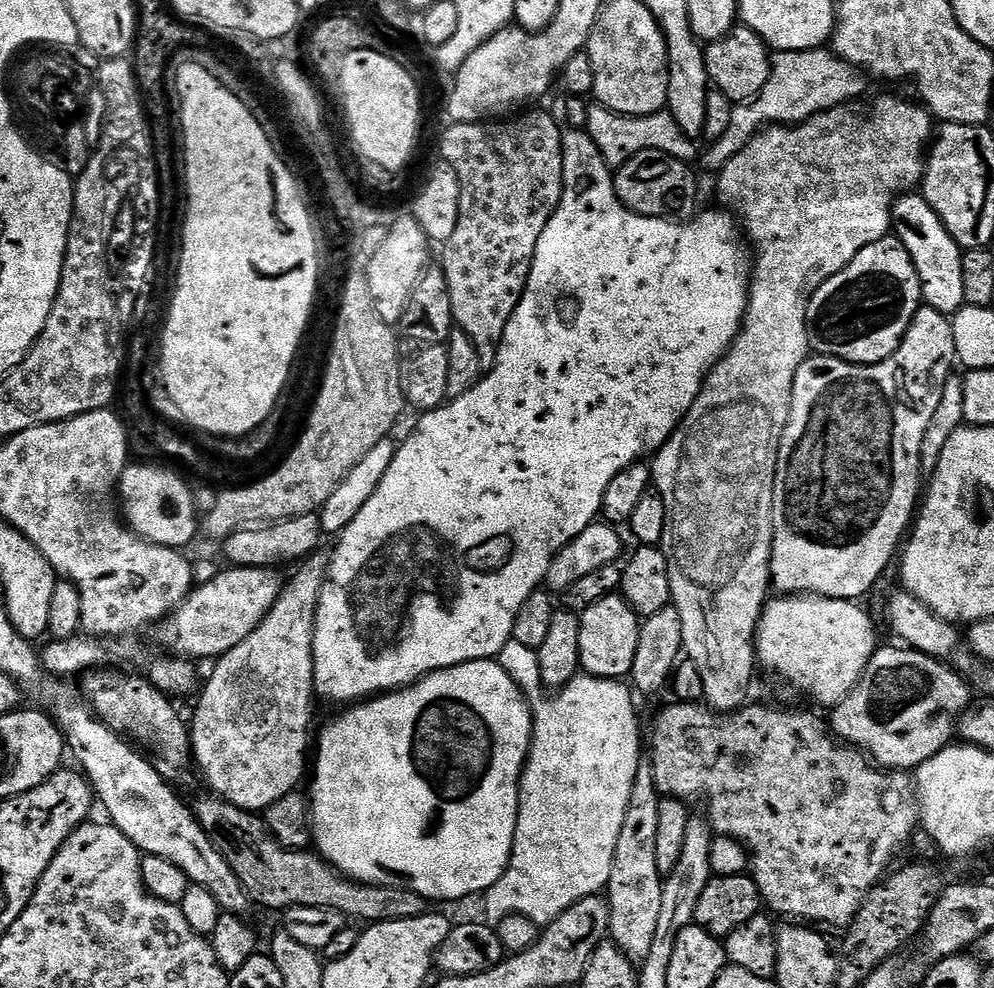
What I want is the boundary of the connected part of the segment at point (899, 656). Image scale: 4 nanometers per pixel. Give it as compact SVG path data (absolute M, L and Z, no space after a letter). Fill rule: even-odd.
M907 646L895 647L877 647L864 678L857 682L856 688L842 703L831 709L830 731L837 740L853 749L863 750L885 770L915 770L922 762L934 758L934 754L953 743L958 721L970 704L968 684L960 677L963 675L945 661L935 660L933 656Z

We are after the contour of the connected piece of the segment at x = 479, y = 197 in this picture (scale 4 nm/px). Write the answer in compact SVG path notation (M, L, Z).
M548 110L519 116L499 122L449 123L440 140L443 163L449 164L454 174L458 174L460 187L458 226L442 244L442 267L446 286L450 290L450 310L455 327L470 338L478 352L478 362L482 362L485 370L494 366L502 334L518 306L521 294L526 290L538 238L542 238L546 222L550 222L554 210L558 210L564 189L561 125L556 124Z

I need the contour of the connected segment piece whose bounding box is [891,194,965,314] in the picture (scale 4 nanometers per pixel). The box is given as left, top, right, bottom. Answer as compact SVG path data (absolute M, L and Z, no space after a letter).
M904 194L892 206L891 231L906 246L920 279L920 295L927 307L945 314L955 314L964 307L962 258L964 252L946 230L942 218L934 214L920 194Z

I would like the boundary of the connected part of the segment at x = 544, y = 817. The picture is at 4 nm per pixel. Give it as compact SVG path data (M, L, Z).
M577 674L559 691L549 695L552 696L549 700L543 694L545 695L539 683L534 682L529 688L526 688L526 699L532 709L532 746L528 750L524 773L520 776L520 809L516 815L516 833L512 843L512 853L502 878L498 882L494 882L494 886L490 886L482 896L484 912L488 915L486 920L492 926L500 924L502 918L507 916L525 916L538 926L547 926L553 924L566 909L577 904L582 898L603 893L607 889L610 870L614 866L614 846L618 846L618 834L622 834L622 822L626 822L626 810L630 806L634 778L642 763L640 720L636 717L636 704L632 701L633 693L627 683L620 680L597 680L594 676Z

